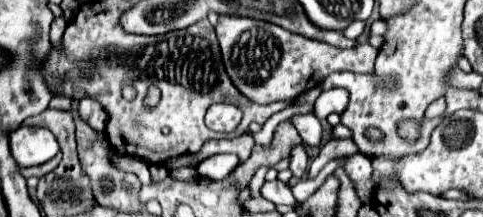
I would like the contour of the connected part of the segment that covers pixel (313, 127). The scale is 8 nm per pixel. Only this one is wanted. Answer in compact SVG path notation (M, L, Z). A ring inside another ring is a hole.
M314 112L293 116L291 122L298 129L303 143L315 147L320 145L323 130Z

